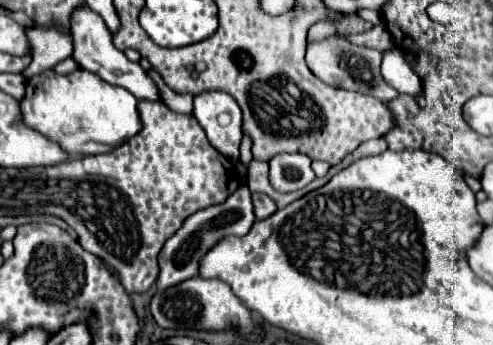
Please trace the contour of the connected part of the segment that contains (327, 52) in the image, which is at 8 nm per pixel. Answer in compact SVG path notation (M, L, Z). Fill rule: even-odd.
M330 36L322 42L314 42L306 50L308 68L312 68L312 72L316 72L316 76L320 76L322 82L326 82L334 88L354 90L354 92L360 92L360 94L374 96L382 102L388 102L388 100L396 98L398 92L382 78L380 58L382 58L380 52L370 50L370 48L356 48L356 46L348 44L346 40L340 40L338 36Z

